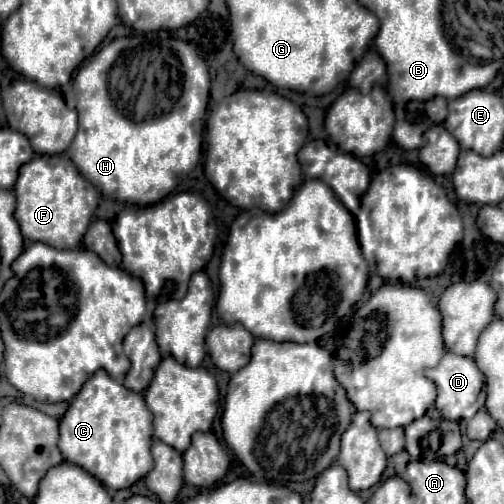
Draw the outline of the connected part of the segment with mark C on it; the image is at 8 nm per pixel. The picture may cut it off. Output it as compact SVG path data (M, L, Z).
M98 369L80 389L80 393L72 399L66 415L60 419L60 451L66 461L80 465L88 473L92 473L98 481L102 481L110 489L126 489L142 479L154 465L150 445L152 445L152 413L144 403L144 397L136 391L114 381L104 369Z

